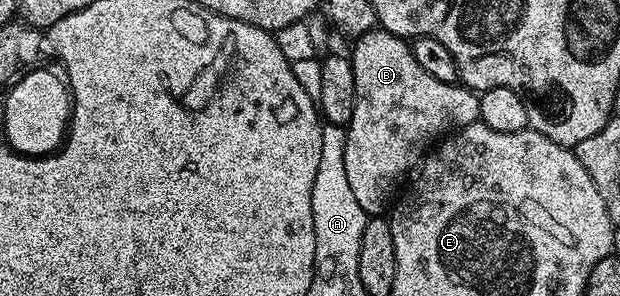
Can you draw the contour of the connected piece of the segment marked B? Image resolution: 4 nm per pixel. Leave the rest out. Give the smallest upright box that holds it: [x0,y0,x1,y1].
[345,29,481,217]

